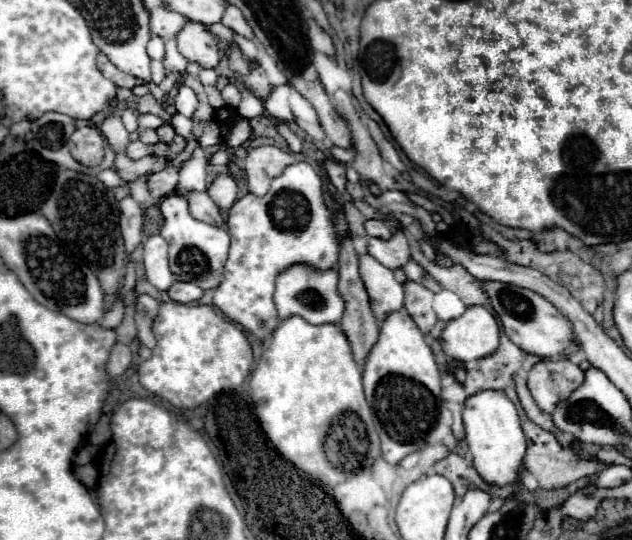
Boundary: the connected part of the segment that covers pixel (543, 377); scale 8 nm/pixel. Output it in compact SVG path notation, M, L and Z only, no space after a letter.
M540 360L528 372L528 390L546 414L560 400L566 400L584 380L584 372L570 360Z

